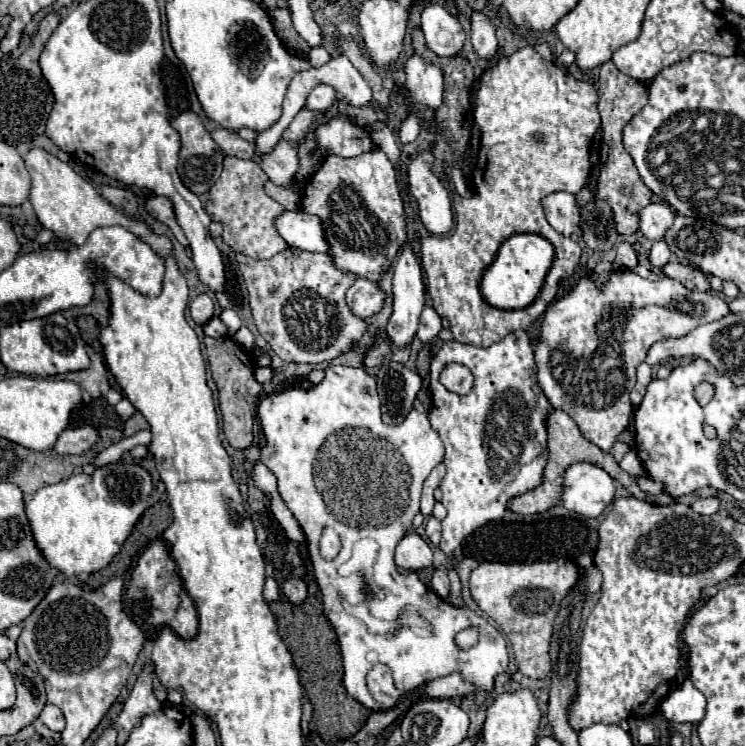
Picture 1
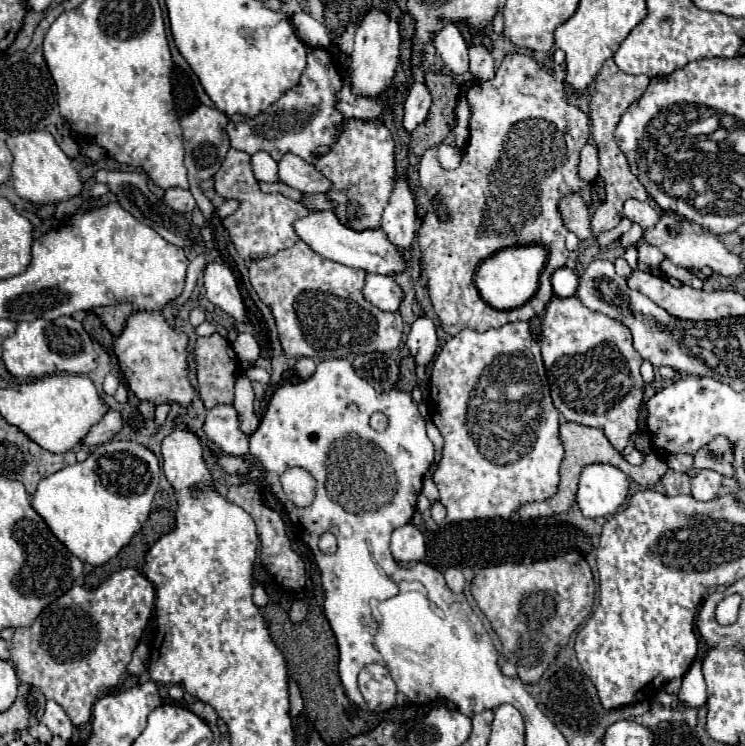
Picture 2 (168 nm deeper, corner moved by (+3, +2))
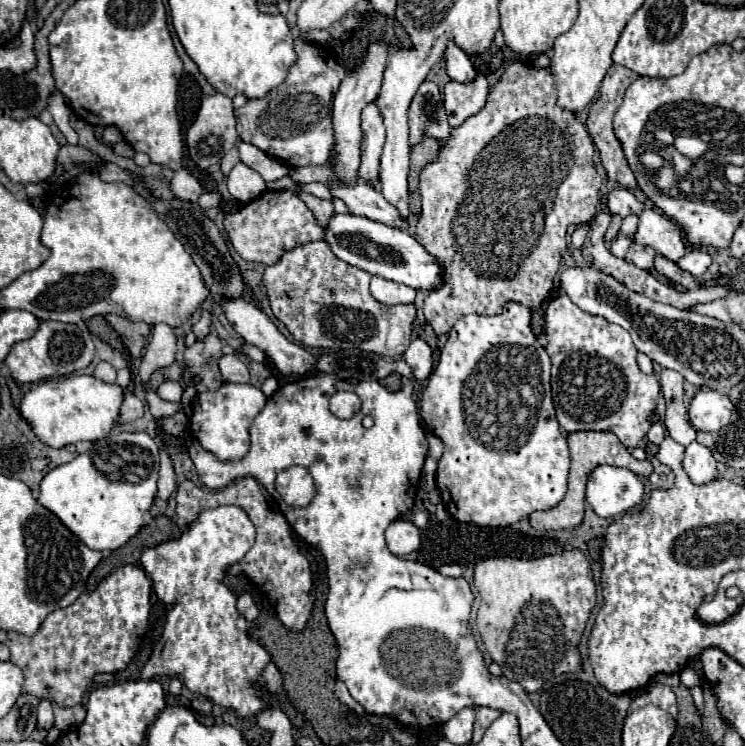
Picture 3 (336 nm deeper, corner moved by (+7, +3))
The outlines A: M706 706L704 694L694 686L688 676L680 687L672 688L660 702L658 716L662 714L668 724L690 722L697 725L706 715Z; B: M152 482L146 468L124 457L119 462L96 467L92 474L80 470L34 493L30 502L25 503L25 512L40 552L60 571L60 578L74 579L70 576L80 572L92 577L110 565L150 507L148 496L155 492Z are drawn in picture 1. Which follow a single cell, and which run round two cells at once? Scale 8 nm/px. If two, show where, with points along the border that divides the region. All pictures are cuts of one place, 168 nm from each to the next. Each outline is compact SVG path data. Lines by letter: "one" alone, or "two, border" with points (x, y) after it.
A: one
B: one

